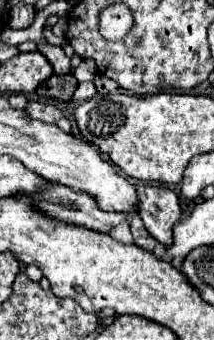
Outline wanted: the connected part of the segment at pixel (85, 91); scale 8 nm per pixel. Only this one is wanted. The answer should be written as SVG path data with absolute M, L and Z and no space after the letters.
M87 81L87 83L79 83L77 91L73 93L73 101L75 101L75 103L83 103L83 101L91 99L95 93L97 93L97 89L95 89L95 85L93 85L91 81Z

